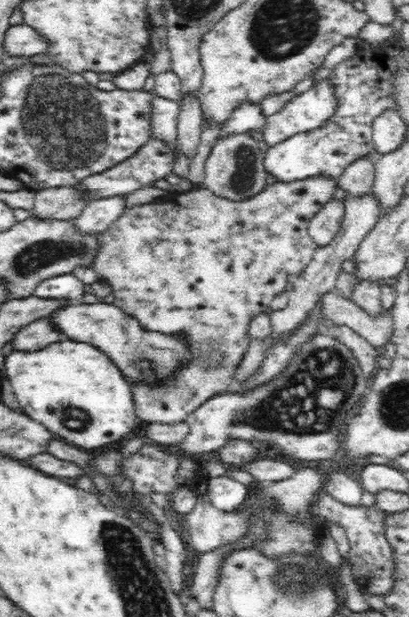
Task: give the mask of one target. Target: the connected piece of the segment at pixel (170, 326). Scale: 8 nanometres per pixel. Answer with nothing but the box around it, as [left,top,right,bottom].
[92,177,337,424]

